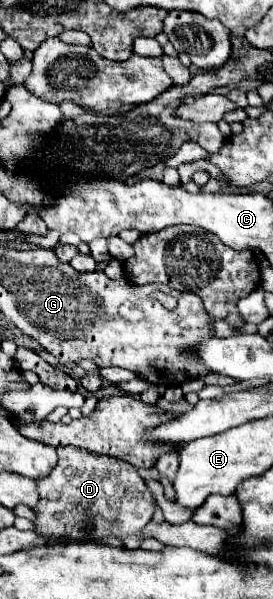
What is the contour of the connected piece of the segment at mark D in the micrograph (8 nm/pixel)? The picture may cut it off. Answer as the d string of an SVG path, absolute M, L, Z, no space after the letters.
M57 448L59 460L49 476L37 480L39 502L35 512L35 534L47 542L87 542L107 536L139 536L151 522L155 500L137 468L129 462L79 450Z

